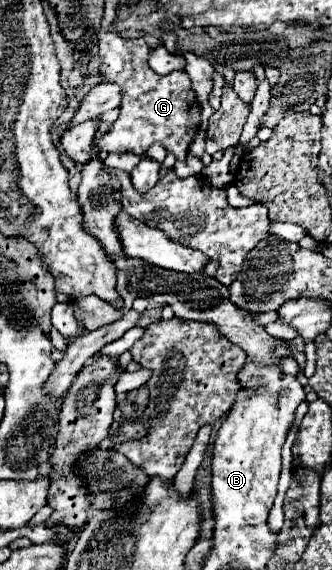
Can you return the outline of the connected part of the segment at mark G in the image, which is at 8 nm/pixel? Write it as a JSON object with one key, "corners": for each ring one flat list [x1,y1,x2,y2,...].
{"corners":[[101,28,97,36,99,54,103,58,103,64,99,68,103,82,115,82,123,88,121,116,111,126,111,130,101,140,97,140,97,148,101,152,129,150,143,156,153,142,163,142,167,146,167,152,175,154,177,160,183,160,201,120,189,76,185,72,171,72,167,76,155,74,147,64,151,50,145,40,123,40,113,28]]}

